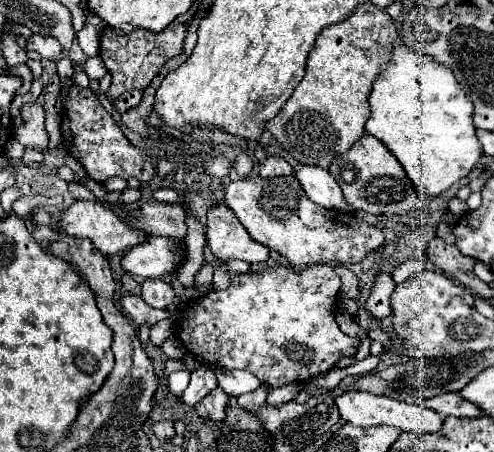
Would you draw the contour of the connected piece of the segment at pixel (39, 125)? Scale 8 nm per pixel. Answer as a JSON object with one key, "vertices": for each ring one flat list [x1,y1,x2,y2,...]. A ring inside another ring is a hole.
{"vertices":[[26,103,20,109,22,125,16,127,16,139,30,149,48,149,48,133,44,129,44,107,36,103]]}

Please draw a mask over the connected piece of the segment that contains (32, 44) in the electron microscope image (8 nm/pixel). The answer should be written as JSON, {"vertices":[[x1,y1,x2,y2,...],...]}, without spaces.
{"vertices":[[32,35,28,39,28,49,38,51,46,59,56,59,62,53,60,43,54,37,46,37,46,35]]}

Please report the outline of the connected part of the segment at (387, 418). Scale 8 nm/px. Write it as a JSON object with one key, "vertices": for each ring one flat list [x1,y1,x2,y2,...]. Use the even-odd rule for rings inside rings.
{"vertices":[[346,391,336,399,336,405,340,409,340,417,350,423,350,425,360,425,360,427,374,427,374,425,390,425,398,427,400,431,414,431,414,433,430,433,438,431,442,427,442,417,436,415,432,409,424,409,420,405,410,405,402,401,394,401,388,397,378,397,372,393,364,391]]}

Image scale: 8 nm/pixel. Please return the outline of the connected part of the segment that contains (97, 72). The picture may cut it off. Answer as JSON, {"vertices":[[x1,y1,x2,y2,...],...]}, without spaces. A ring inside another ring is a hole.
{"vertices":[[94,55,84,63,84,72,90,79,99,81,108,71,104,71,104,63,100,63,100,57]]}

